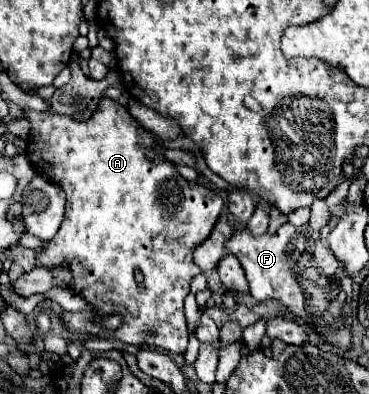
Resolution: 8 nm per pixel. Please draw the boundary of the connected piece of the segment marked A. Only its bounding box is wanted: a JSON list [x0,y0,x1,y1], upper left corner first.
[25,97,223,353]

